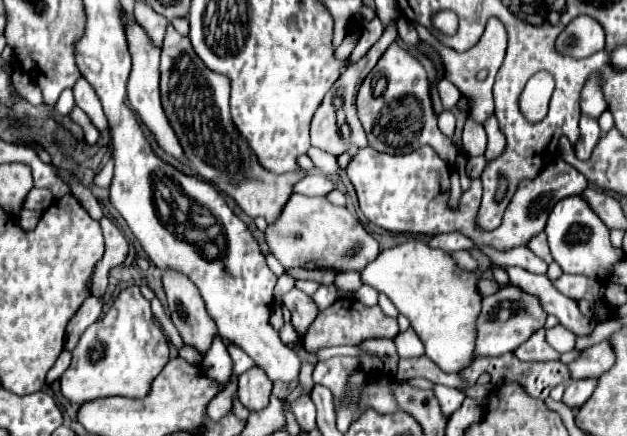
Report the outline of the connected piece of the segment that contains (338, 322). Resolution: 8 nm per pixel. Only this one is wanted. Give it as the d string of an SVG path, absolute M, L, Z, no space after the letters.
M341 297L331 307L319 311L317 319L311 323L311 329L307 329L307 337L303 337L303 345L307 351L315 351L331 345L357 345L359 341L369 337L395 337L397 333L399 333L397 319L387 317L379 305L365 307L353 297L345 297L345 299Z

